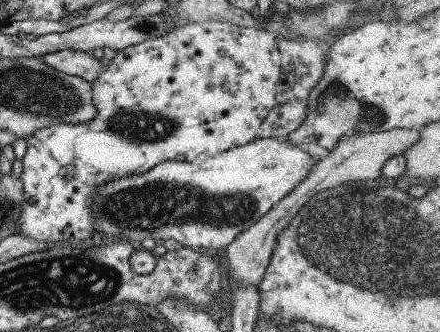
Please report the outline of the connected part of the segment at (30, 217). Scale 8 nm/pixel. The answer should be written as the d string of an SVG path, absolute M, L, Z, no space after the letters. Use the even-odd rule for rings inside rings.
M205 20L189 21L183 25L175 26L166 33L144 42L127 46L125 49L113 53L110 59L106 60L104 69L90 83L91 103L95 110L95 116L90 120L78 122L76 124L53 124L45 128L38 129L24 138L26 142L26 153L22 157L22 174L20 176L21 189L23 192L22 212L18 219L18 234L26 238L34 239L36 242L46 242L56 245L56 243L66 243L70 241L92 241L92 223L89 213L89 195L93 189L115 178L124 178L133 174L140 174L149 171L153 166L169 160L179 160L200 164L206 159L229 151L231 148L242 146L253 141L260 123L267 117L274 104L274 93L277 80L280 78L279 52L275 35L265 29L242 28L232 26L227 22Z

